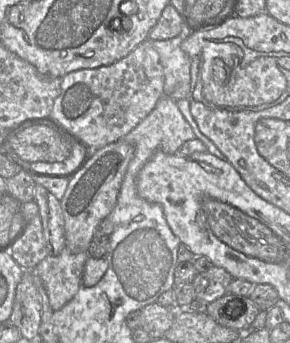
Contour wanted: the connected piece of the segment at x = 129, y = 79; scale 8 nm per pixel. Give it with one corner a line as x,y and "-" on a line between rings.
146,39
124,58
107,66
76,70
62,78
61,92
55,99
49,117
70,135
77,143
85,145
90,151
102,148
123,139
155,107
164,96
164,72
158,52
152,41

